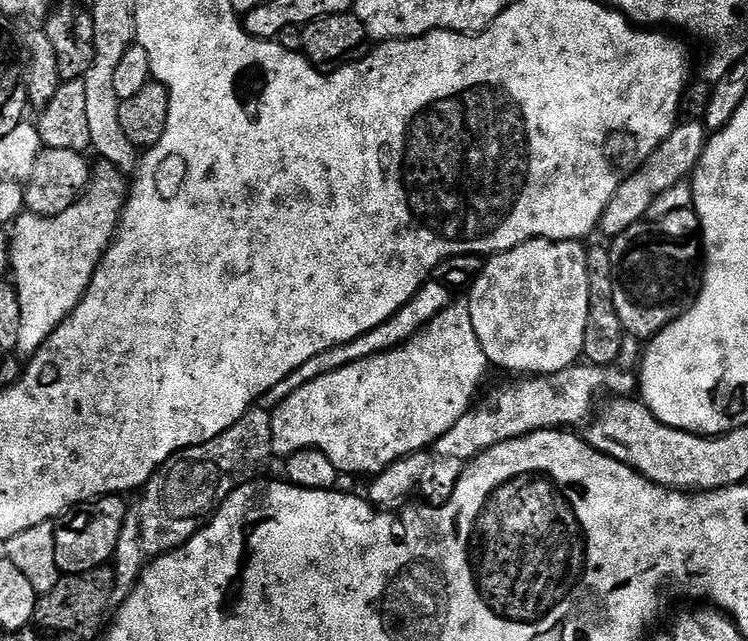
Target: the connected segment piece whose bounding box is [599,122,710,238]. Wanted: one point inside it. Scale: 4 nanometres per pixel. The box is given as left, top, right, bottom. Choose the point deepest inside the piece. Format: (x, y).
(677, 159)

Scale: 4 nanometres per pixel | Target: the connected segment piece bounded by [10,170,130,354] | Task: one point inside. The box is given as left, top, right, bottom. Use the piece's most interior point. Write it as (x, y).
(57, 255)

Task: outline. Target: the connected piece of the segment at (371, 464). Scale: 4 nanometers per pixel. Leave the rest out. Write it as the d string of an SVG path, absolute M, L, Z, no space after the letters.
M466 302L450 303L442 314L415 332L405 344L322 374L271 409L272 451L277 457L287 458L295 452L316 448L334 462L337 473L377 474L396 460L431 449L431 444L439 442L473 407L472 399L488 371L486 350L478 340L470 306Z

